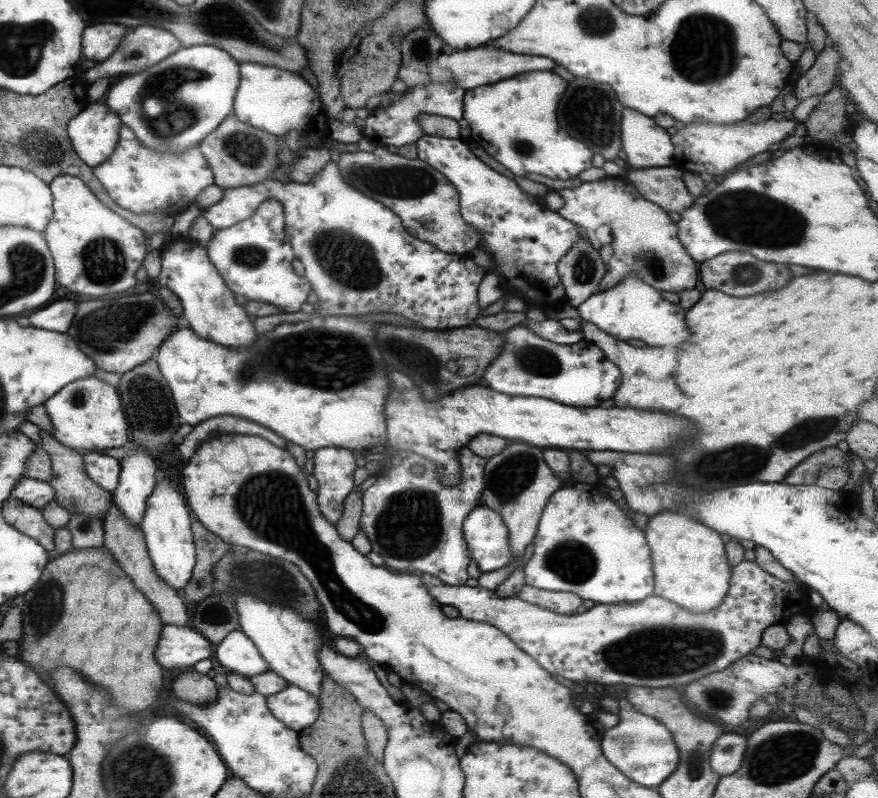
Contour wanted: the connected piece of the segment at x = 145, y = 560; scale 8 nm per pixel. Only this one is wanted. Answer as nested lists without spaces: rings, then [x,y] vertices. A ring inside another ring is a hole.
[[[112,494],[112,504],[103,518],[103,527],[105,530],[104,548],[111,553],[111,556],[122,567],[122,570],[133,580],[139,592],[146,596],[160,613],[164,624],[175,624],[178,626],[188,626],[188,614],[192,608],[187,602],[184,602],[180,593],[172,588],[163,578],[156,574],[152,559],[149,557],[145,543],[144,533],[136,523],[131,523],[126,515],[119,510],[118,505],[114,503]]]

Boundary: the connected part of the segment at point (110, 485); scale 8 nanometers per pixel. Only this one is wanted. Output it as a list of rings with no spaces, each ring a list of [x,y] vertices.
[[[88,453],[83,456],[87,475],[104,490],[110,491],[118,486],[121,463],[116,458],[100,453]]]

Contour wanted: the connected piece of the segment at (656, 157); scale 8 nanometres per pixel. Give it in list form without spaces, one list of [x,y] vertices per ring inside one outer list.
[[[624,108],[621,124],[621,144],[627,156],[627,166],[634,168],[672,167],[674,164],[674,145],[671,136],[660,126],[654,124],[652,118],[644,116],[631,108]]]

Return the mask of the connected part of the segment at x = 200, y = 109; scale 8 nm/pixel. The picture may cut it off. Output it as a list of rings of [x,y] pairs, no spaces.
[[[198,44],[180,48],[166,60],[149,66],[140,74],[112,80],[103,99],[116,112],[142,146],[158,152],[182,152],[200,144],[233,113],[240,80],[239,62],[229,52]]]

